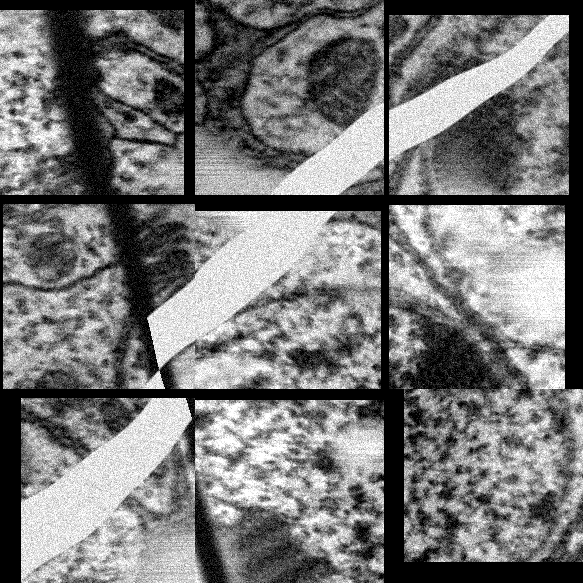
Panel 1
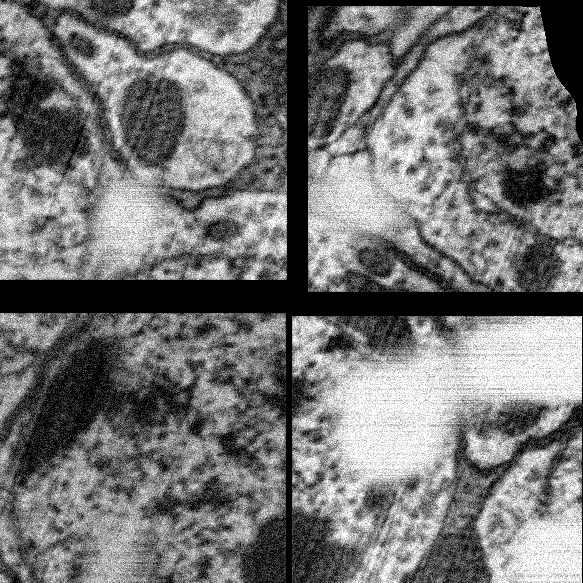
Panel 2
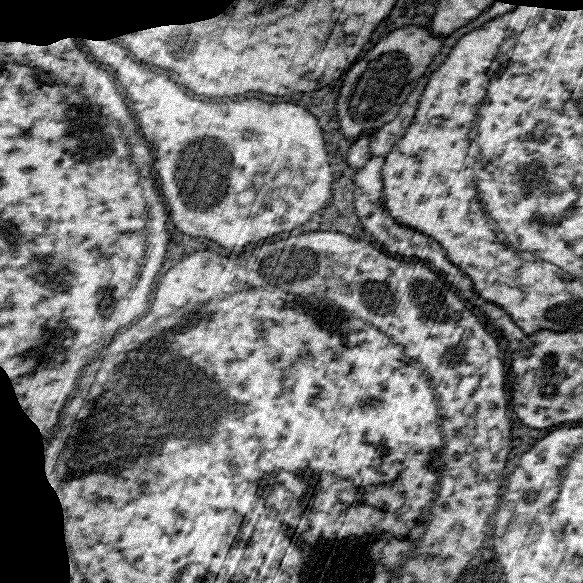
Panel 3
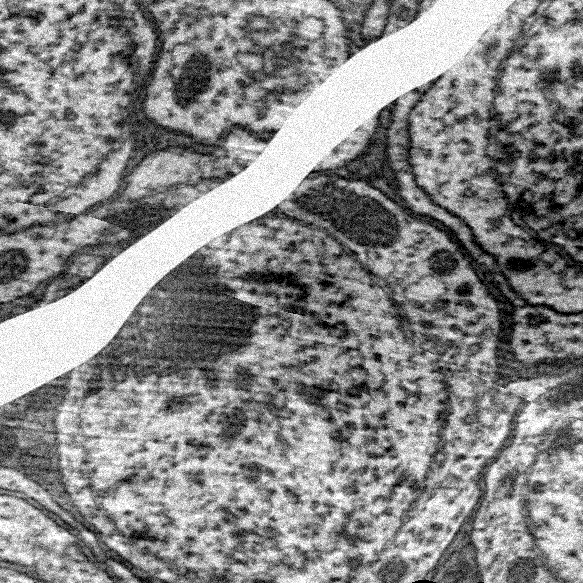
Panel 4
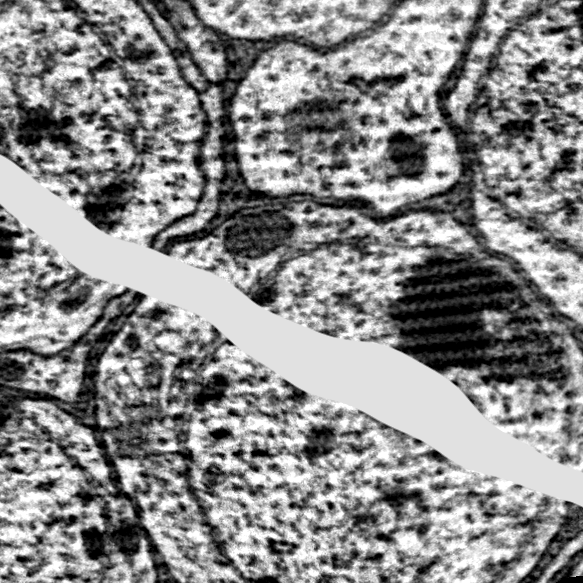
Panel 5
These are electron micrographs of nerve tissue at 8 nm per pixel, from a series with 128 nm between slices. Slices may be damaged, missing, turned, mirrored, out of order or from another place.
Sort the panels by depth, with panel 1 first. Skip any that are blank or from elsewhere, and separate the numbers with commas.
1, 2, 3, 4, 5

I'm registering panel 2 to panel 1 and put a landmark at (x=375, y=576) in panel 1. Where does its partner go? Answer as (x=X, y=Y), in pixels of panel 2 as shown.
(x=199, y=574)

